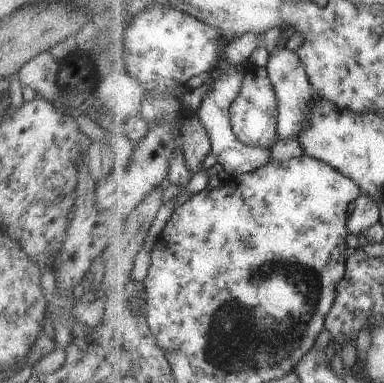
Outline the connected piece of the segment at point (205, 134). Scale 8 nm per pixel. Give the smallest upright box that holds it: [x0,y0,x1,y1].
[181,112,212,173]

